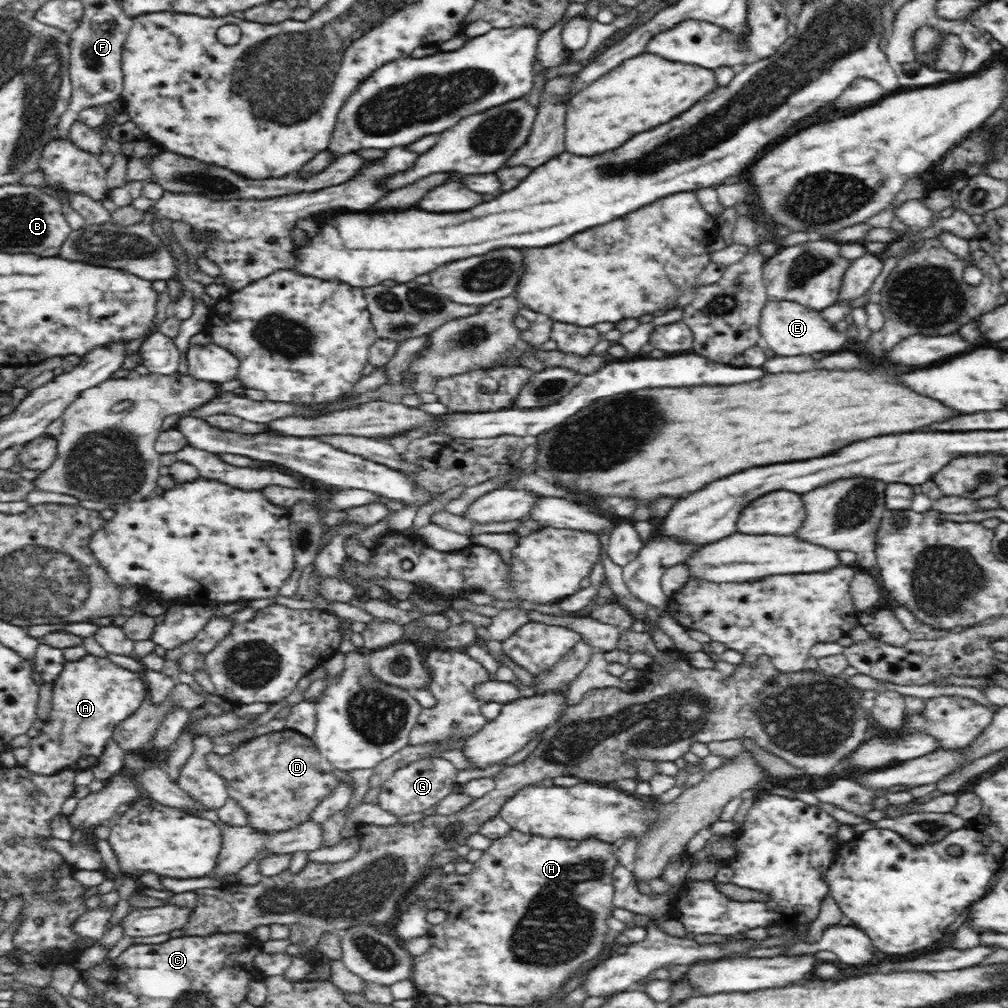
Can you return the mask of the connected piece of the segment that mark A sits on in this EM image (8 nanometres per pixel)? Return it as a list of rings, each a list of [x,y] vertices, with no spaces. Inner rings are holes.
[[[88,654],[81,662],[67,662],[64,671],[59,674],[59,677],[53,683],[52,709],[50,710],[49,718],[44,722],[44,728],[42,728],[40,736],[38,736],[38,738],[30,739],[30,745],[27,746],[30,750],[30,755],[24,767],[31,772],[31,774],[38,774],[41,776],[53,776],[57,772],[66,768],[74,771],[92,768],[98,762],[100,755],[104,752],[109,740],[113,736],[113,731],[119,726],[119,723],[126,720],[129,716],[132,716],[132,714],[134,714],[134,712],[136,712],[136,710],[142,706],[144,700],[146,700],[146,687],[147,681],[142,680],[140,673],[131,672],[130,670],[116,666],[116,664],[113,664],[106,657],[99,658]]]

